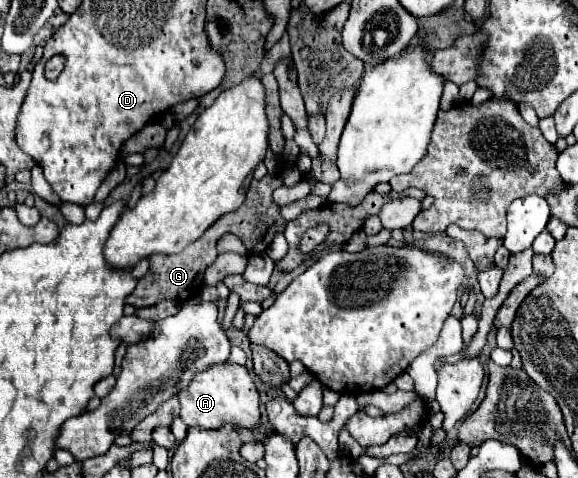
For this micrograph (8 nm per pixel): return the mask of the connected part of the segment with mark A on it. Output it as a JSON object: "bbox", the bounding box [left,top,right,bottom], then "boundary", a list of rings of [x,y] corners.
{"bbox":[178,364,260,432],"boundary":[[[216,364],[206,372],[198,372],[190,386],[178,396],[182,410],[180,418],[186,426],[202,426],[206,430],[220,428],[222,424],[234,424],[238,428],[256,432],[260,426],[260,400],[258,390],[244,366]]]}

